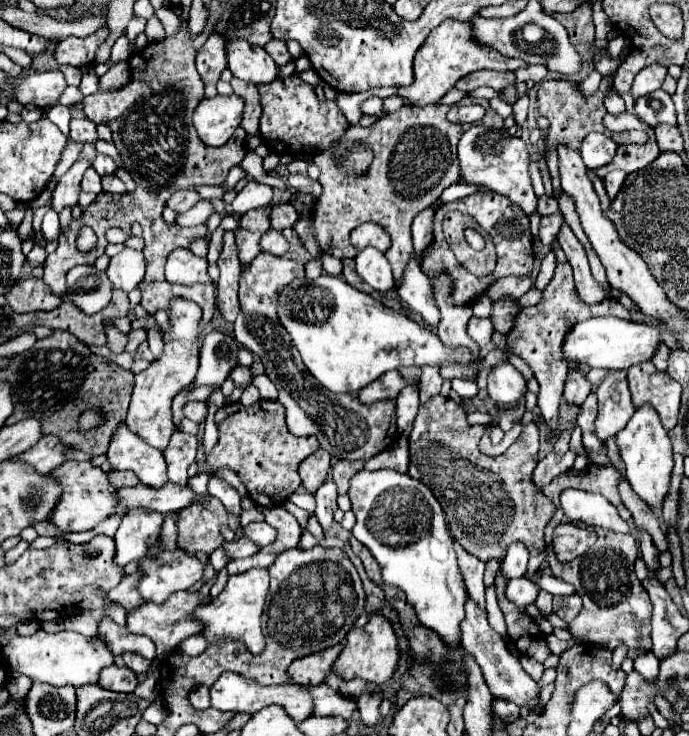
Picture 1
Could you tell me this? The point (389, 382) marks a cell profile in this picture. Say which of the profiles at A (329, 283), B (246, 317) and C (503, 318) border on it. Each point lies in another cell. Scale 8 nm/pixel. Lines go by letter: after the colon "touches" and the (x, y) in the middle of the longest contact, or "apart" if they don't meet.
A: touches (376, 378)
B: touches (374, 401)
C: apart

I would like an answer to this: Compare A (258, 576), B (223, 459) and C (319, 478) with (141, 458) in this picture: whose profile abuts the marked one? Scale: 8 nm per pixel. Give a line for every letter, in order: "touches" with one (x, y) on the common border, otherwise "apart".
A: apart
B: apart
C: apart

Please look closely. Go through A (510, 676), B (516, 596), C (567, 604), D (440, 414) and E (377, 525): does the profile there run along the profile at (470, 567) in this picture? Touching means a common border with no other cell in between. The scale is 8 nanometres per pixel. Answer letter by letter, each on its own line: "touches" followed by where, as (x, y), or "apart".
A: touches (475, 601)
B: apart
C: apart
D: touches (468, 551)
E: touches (458, 569)

